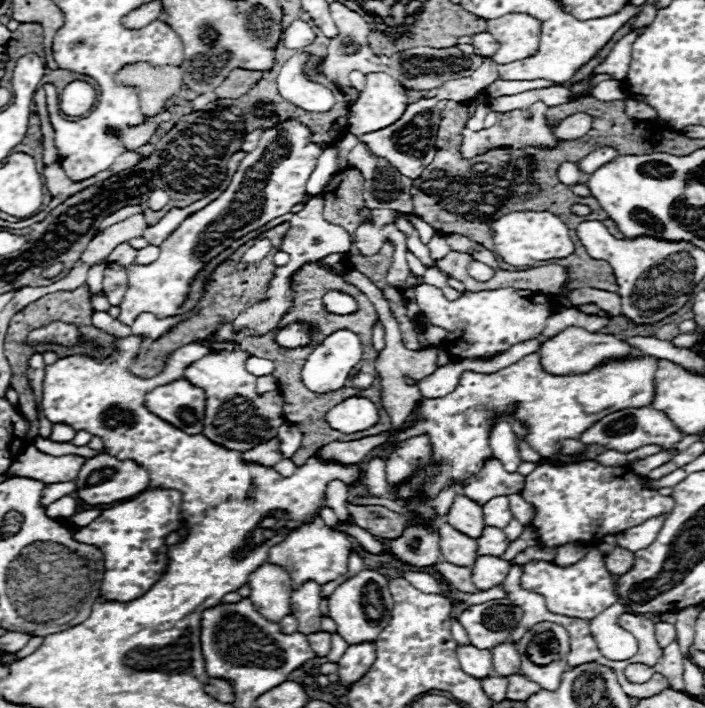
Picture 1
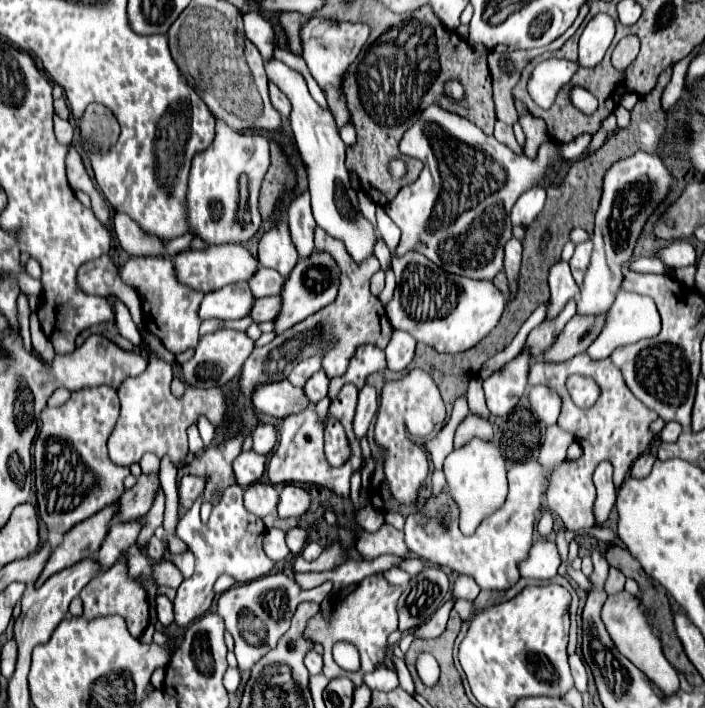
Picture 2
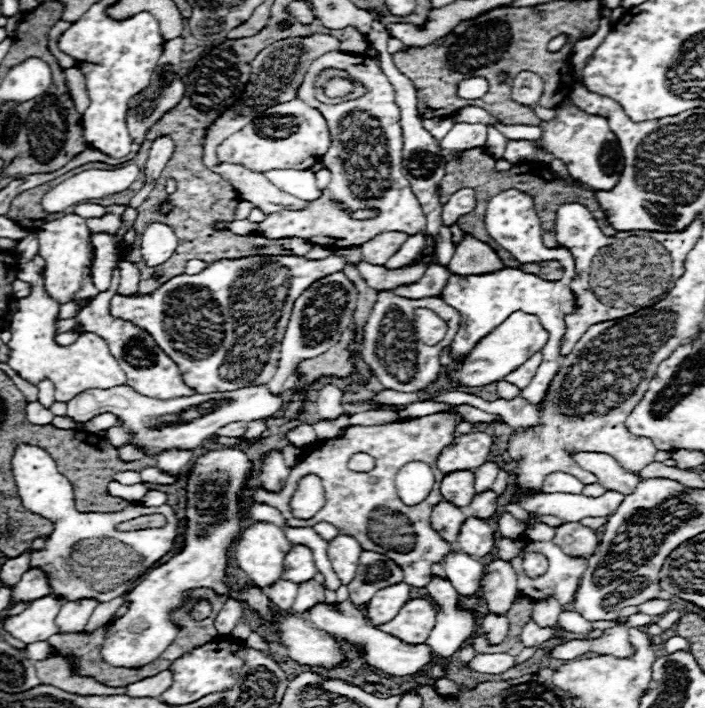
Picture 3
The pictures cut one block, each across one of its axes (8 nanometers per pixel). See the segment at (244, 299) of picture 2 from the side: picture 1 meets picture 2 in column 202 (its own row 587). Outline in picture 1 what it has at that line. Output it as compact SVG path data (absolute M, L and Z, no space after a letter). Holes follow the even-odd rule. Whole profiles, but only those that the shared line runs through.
M314 582L302 584L290 596L290 612L298 620L298 630L302 634L320 630L320 586Z

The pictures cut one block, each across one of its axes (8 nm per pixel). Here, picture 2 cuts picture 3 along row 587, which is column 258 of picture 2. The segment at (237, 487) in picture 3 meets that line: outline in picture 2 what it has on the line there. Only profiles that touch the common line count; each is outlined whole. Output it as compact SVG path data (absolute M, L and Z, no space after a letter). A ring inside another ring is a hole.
M216 120L216 138L210 150L196 154L192 160L186 192L188 232L202 238L206 244L228 244L250 240L262 222L258 196L260 186L270 166L270 146L262 136L234 132L224 122ZM240 176L248 178L248 208L240 208Z

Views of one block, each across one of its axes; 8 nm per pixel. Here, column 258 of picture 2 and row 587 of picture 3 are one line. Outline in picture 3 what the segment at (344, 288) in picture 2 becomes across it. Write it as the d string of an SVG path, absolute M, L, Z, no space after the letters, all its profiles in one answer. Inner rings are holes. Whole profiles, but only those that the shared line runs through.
M364 550L362 556L358 558L356 576L348 584L350 602L354 602L354 606L368 604L370 598L374 596L374 592L378 592L390 584L402 582L402 578L404 578L402 568L398 568L392 560L386 560L380 554Z

